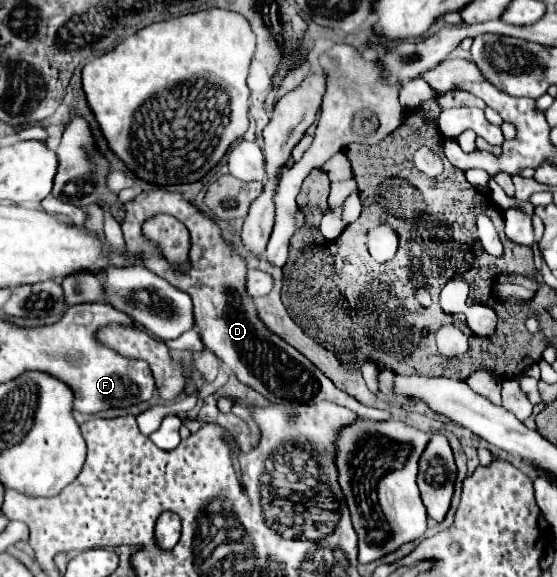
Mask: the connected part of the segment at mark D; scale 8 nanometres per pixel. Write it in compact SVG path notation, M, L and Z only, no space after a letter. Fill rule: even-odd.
M153 189L143 191L135 199L125 203L125 219L121 223L123 235L127 241L127 249L131 255L139 259L147 269L167 279L173 287L185 291L193 299L193 317L203 339L203 345L213 351L235 375L241 383L249 385L257 393L261 393L271 403L279 405L303 405L303 403L319 403L331 401L341 407L351 409L363 419L389 419L387 411L379 411L373 407L361 405L355 397L339 391L329 377L325 377L301 351L273 333L259 317L253 297L247 295L247 261L235 251L235 247L223 237L219 223L213 217L207 217L197 205L183 199L177 191ZM157 213L169 213L177 217L191 233L191 271L177 273L173 271L165 259L155 251L151 243L145 243L141 237L141 223Z

